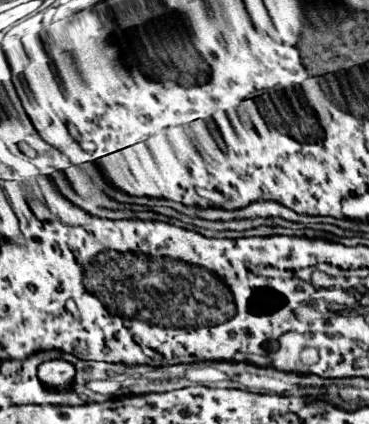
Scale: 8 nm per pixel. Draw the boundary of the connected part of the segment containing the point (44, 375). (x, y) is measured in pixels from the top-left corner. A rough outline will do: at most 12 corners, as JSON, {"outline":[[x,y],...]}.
{"outline":[[65,360],[39,366],[41,384],[55,392],[73,388],[75,368]]}

